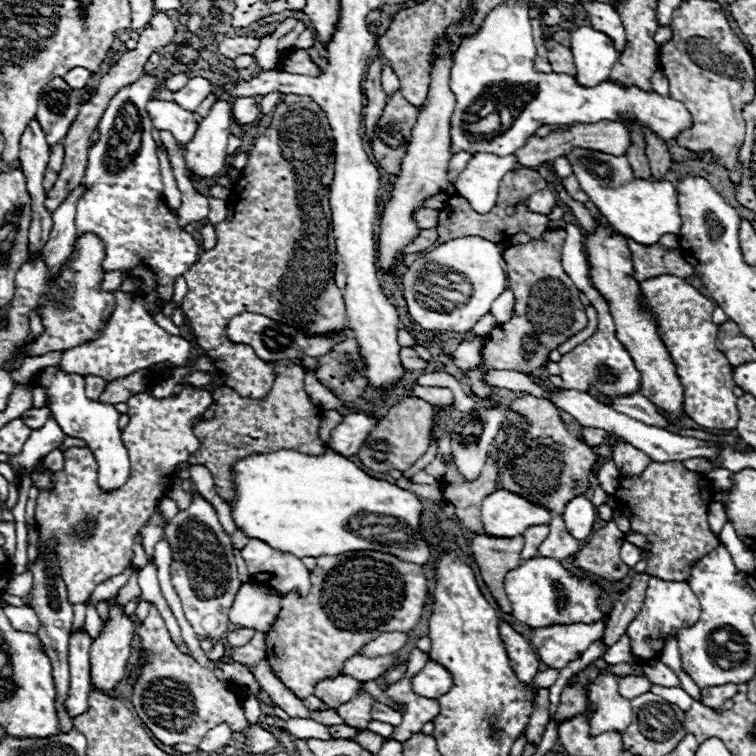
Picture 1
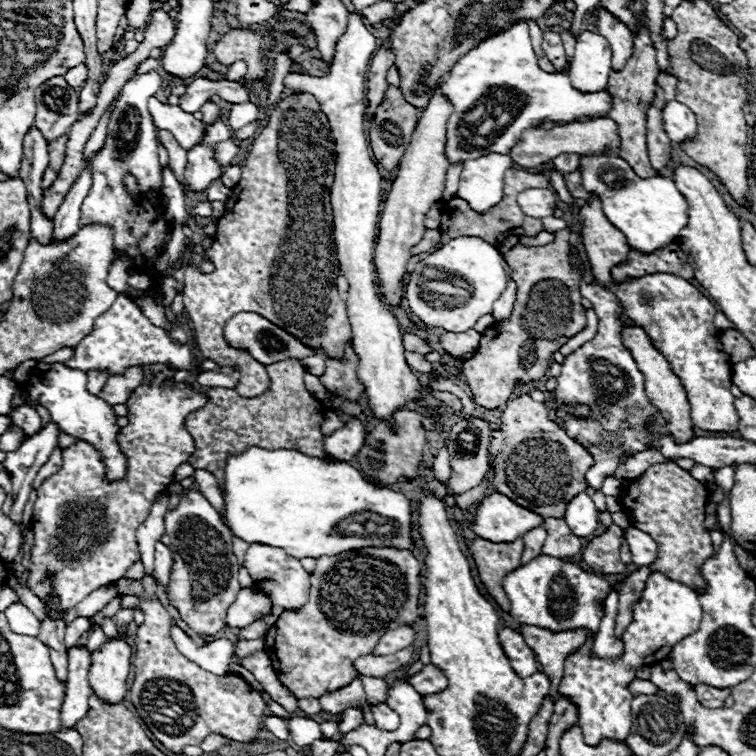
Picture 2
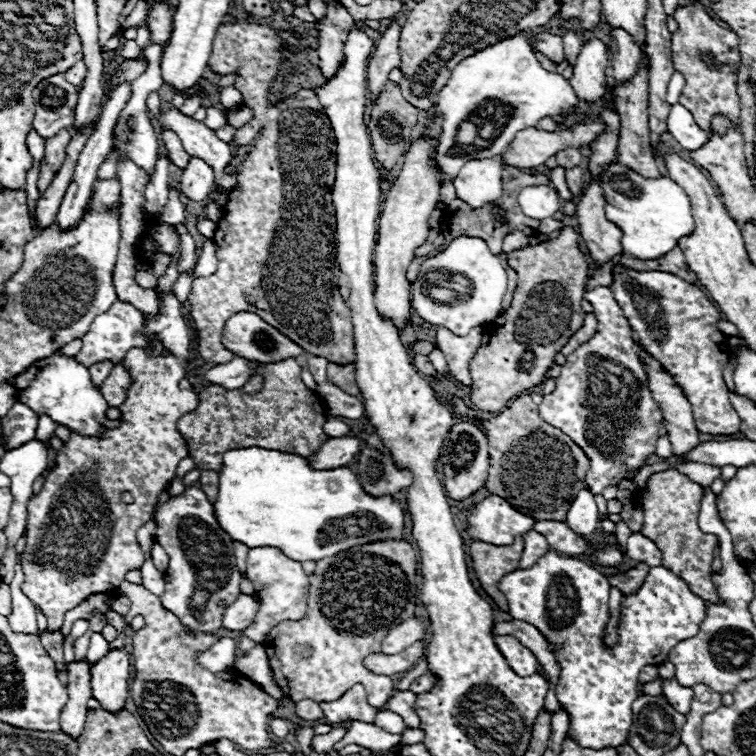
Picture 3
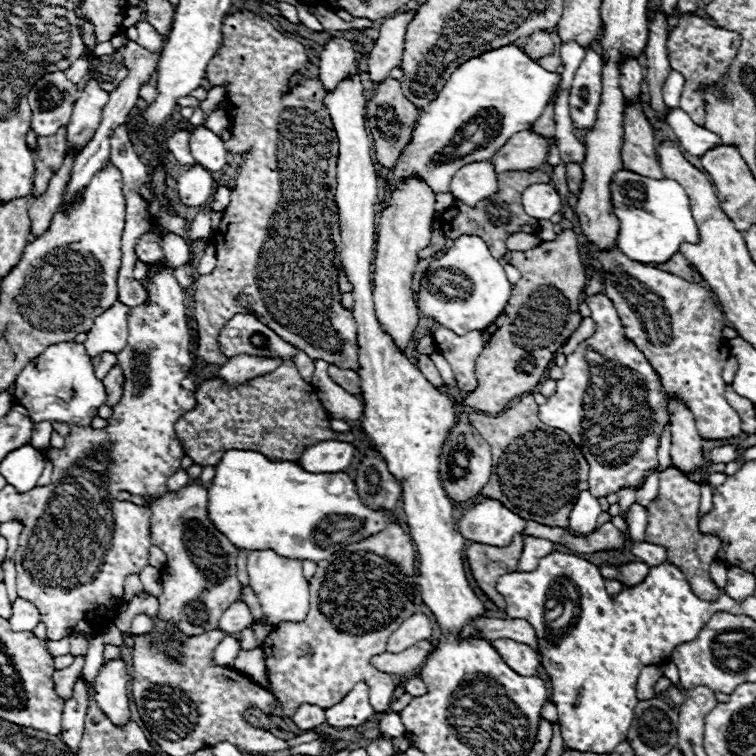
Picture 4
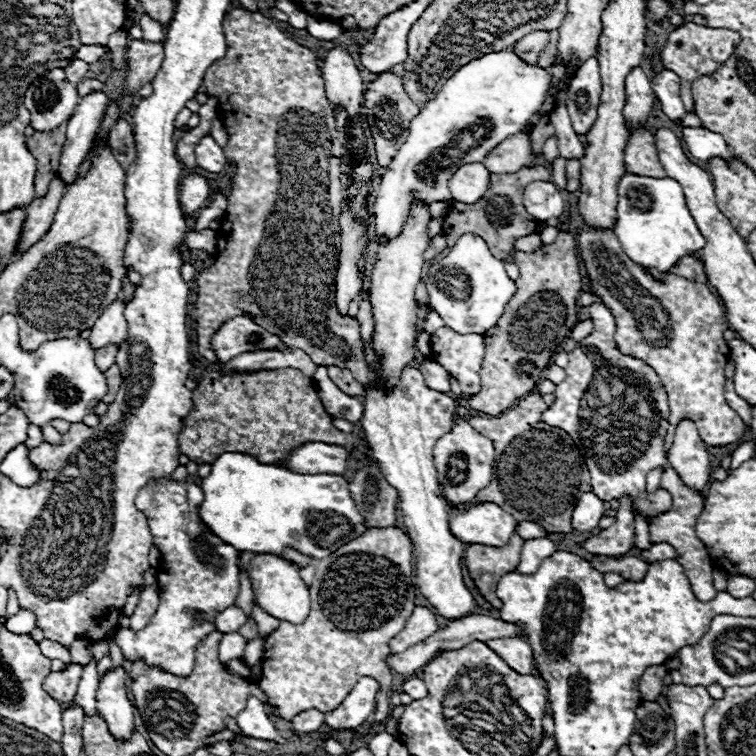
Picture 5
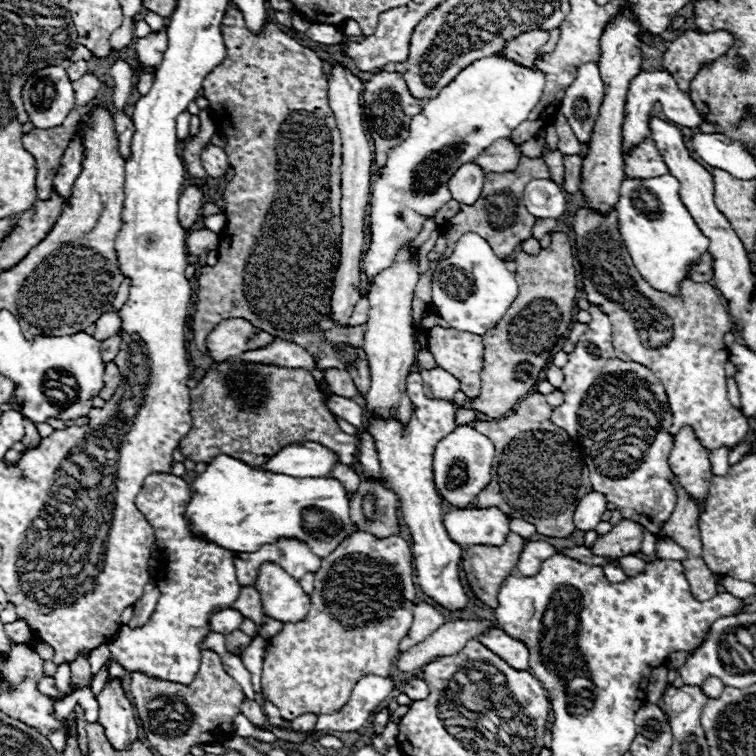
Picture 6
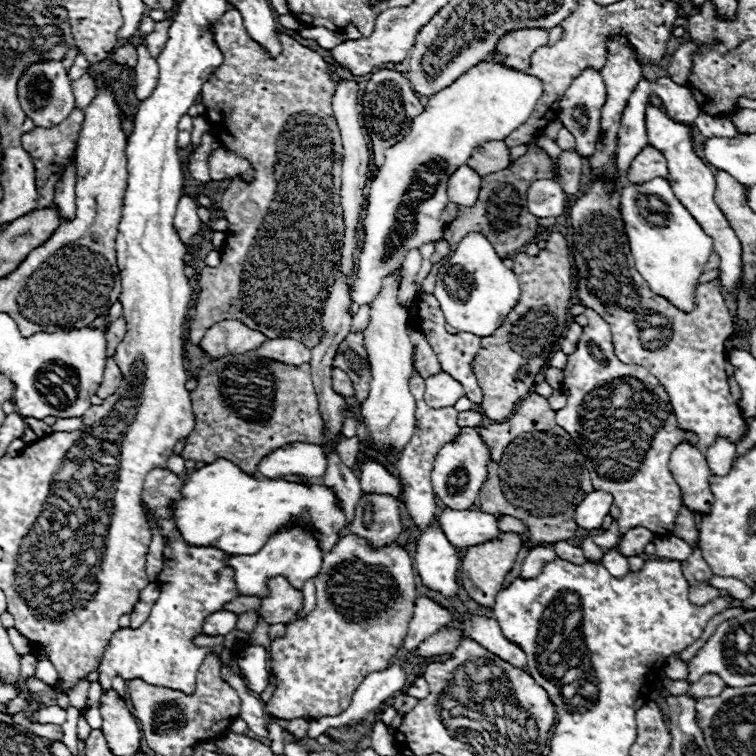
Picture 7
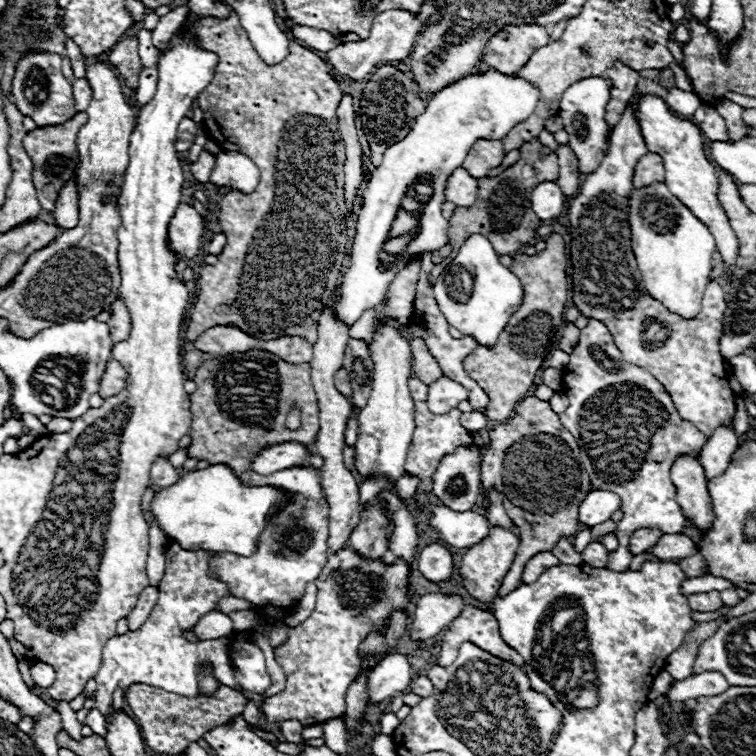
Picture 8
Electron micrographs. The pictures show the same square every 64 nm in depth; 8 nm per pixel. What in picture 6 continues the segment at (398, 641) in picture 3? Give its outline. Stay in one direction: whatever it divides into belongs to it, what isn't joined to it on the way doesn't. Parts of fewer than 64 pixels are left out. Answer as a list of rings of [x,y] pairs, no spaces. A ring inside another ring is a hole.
[[[424,602],[416,604],[412,626],[410,626],[408,634],[400,640],[398,650],[406,652],[410,646],[416,646],[418,642],[426,640],[426,636],[436,632],[438,626],[442,626],[442,624],[444,624],[444,616],[438,610],[434,610],[430,604],[424,604]]]

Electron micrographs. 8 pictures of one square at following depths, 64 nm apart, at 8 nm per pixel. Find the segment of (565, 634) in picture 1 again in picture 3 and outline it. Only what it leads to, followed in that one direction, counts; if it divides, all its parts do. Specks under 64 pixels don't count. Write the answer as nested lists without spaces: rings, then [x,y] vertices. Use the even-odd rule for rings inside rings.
[[[522,620],[494,624],[494,634],[514,634],[526,648],[530,648],[534,652],[534,656],[538,658],[538,662],[540,662],[540,666],[550,682],[550,690],[548,690],[548,698],[546,698],[544,706],[550,712],[554,712],[560,706],[556,700],[556,684],[558,684],[558,676],[560,676],[560,664],[554,658],[554,652],[550,650],[544,634],[536,626],[522,622]]]

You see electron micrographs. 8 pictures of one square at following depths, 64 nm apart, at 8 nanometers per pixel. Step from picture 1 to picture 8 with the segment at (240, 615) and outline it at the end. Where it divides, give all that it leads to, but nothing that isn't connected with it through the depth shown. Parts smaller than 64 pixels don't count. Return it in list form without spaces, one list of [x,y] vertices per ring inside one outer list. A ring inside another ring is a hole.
[[[210,612],[198,620],[198,626],[194,626],[194,634],[200,640],[216,640],[216,638],[226,638],[234,632],[232,618],[224,612]]]

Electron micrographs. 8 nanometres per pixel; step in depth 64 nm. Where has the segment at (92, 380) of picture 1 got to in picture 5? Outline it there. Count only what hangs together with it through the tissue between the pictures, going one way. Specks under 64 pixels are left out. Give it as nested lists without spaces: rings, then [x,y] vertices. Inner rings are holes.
[[[106,346],[104,350],[98,350],[98,352],[96,352],[94,362],[96,362],[96,366],[98,366],[98,370],[100,370],[102,374],[116,362],[116,352],[118,352],[116,346]]]

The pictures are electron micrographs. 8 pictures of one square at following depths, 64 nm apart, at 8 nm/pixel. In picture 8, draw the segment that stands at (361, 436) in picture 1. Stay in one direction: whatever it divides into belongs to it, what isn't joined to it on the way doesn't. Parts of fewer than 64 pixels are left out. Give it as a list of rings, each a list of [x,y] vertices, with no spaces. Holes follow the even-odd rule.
[[[286,442],[286,444],[264,448],[252,462],[252,470],[262,476],[274,474],[278,470],[286,470],[286,468],[296,468],[296,466],[314,466],[316,470],[322,470],[324,458],[320,454],[314,454],[304,444]]]

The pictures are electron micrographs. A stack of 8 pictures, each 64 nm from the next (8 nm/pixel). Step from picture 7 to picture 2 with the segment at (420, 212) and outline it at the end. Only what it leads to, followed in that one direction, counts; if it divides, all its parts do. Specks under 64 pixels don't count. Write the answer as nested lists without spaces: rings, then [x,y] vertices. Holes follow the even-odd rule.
[[[526,20],[514,22],[510,28],[490,34],[476,48],[464,54],[452,66],[442,90],[454,104],[454,112],[450,114],[446,126],[446,156],[450,162],[478,158],[488,152],[508,154],[520,142],[522,132],[536,128],[540,122],[548,120],[558,124],[582,118],[606,118],[614,102],[608,90],[580,92],[570,84],[568,74],[548,74],[540,70]],[[488,118],[496,120],[494,128],[490,134],[478,134],[478,122]],[[464,120],[472,120],[472,142],[460,136],[460,128],[466,126]]]

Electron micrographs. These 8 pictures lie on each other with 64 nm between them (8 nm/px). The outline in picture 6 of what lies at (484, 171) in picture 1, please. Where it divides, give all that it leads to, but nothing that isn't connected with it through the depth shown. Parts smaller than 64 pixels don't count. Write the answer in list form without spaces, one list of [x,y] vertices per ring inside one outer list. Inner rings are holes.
[[[476,164],[460,166],[456,170],[456,174],[448,182],[452,200],[456,200],[460,204],[474,204],[482,194],[484,176],[486,176],[484,170],[480,166],[476,166]]]

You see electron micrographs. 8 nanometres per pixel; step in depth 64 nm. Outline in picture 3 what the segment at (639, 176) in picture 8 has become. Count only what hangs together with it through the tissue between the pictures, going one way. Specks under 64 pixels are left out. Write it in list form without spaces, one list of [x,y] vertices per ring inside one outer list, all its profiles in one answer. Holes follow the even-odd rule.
[[[646,44],[640,46],[642,50],[642,60],[638,64],[638,72],[630,82],[614,82],[612,92],[614,92],[614,110],[620,116],[620,134],[618,134],[618,160],[624,166],[630,166],[634,172],[638,172],[644,178],[660,178],[658,166],[652,158],[650,150],[650,130],[648,130],[648,72],[650,72],[650,62],[646,54]]]

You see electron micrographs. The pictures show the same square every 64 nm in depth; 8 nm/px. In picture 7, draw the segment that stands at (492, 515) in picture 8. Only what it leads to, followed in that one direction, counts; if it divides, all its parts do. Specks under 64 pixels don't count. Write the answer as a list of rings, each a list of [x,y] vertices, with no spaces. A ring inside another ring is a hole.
[[[502,516],[502,518],[500,518],[500,530],[504,530],[504,532],[518,532],[518,534],[522,534],[522,536],[528,532],[526,526],[524,526],[520,520],[512,518],[512,516]]]

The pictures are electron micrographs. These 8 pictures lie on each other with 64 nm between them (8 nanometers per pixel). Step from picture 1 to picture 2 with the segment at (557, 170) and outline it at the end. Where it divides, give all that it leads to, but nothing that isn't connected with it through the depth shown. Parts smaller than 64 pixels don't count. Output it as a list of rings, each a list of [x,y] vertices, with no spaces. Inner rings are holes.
[[[562,154],[552,162],[554,162],[554,170],[558,170],[560,174],[570,174],[578,168],[578,154]]]

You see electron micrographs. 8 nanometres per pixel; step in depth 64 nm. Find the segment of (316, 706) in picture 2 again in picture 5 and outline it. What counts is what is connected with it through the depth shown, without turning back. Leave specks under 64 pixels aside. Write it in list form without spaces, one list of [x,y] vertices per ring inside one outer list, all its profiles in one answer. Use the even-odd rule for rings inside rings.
[[[304,710],[294,720],[292,726],[296,732],[314,732],[324,724],[324,714],[320,710]]]

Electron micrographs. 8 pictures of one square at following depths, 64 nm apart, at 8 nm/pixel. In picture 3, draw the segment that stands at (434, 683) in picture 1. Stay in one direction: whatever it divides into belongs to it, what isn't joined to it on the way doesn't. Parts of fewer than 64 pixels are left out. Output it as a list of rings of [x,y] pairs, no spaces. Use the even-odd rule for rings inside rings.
[[[426,672],[426,674],[422,674],[420,678],[416,678],[416,680],[412,682],[410,690],[412,690],[414,694],[422,694],[422,692],[428,692],[432,686],[434,686],[434,676],[432,676],[430,672]]]

